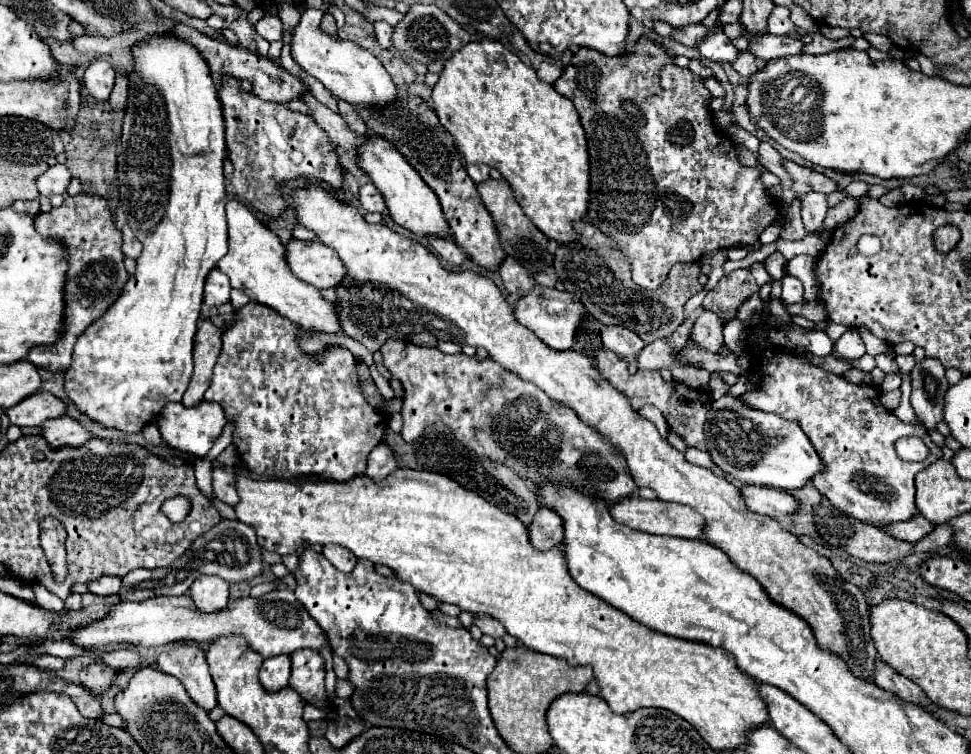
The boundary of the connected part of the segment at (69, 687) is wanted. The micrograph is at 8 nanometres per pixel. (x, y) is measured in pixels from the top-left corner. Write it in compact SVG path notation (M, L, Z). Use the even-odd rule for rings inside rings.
M66 682L66 694L72 698L72 702L76 704L76 708L80 710L82 716L86 718L96 718L100 716L104 710L100 708L100 702L98 698L94 698L90 692L82 690L80 686L72 684L72 682Z

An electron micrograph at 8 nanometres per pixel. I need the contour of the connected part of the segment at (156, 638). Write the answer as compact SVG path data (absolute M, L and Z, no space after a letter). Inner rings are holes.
M274 590L260 598L236 598L230 600L224 610L206 614L196 608L190 596L156 596L142 602L120 600L110 604L110 610L104 618L90 620L82 626L74 626L68 630L66 640L76 646L166 646L170 642L194 640L194 642L210 642L220 636L240 636L244 638L252 650L262 654L264 658L276 654L292 654L298 648L318 650L326 642L320 626L310 618L304 606L296 600L292 590Z

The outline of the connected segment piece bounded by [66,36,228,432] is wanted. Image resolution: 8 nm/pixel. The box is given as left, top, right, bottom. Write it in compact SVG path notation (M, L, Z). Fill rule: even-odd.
M154 36L150 40L140 42L132 48L132 56L136 60L134 72L128 76L130 92L128 92L128 106L126 106L126 118L120 138L120 152L118 152L118 184L120 184L120 200L124 204L124 212L128 216L128 224L136 238L144 244L142 254L136 260L136 274L130 276L128 286L124 288L124 294L116 300L116 304L110 306L110 310L104 312L100 320L96 320L88 330L78 338L74 346L72 366L66 370L66 394L68 398L88 414L92 420L108 426L118 428L122 432L140 432L146 424L154 422L162 408L168 402L180 402L184 396L184 390L188 388L190 376L192 376L192 338L198 330L198 318L200 318L200 304L202 304L202 292L204 292L204 280L208 272L216 266L216 262L226 254L226 212L224 204L228 200L224 190L224 176L222 176L222 164L226 158L226 140L224 140L224 116L222 116L222 104L218 100L214 80L210 76L208 64L202 60L198 50L188 44L180 42L176 38L160 38Z

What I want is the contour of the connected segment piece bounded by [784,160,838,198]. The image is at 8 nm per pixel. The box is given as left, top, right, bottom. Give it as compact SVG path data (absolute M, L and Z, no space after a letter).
M784 160L784 168L786 168L786 172L792 178L792 192L798 198L802 198L810 190L822 192L822 194L832 194L832 192L838 190L838 186L836 186L834 180L830 180L828 176L818 174L818 172L810 170L810 168L798 166L798 164L790 162L790 160Z

